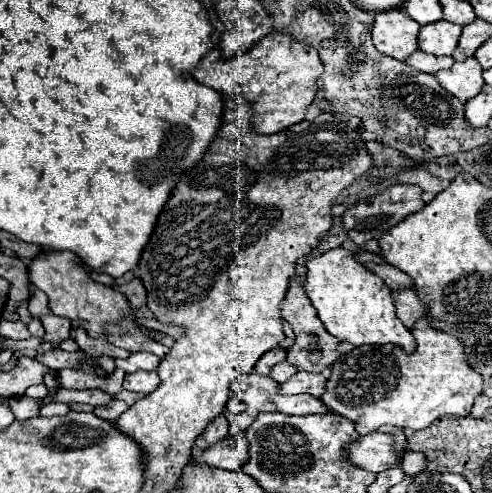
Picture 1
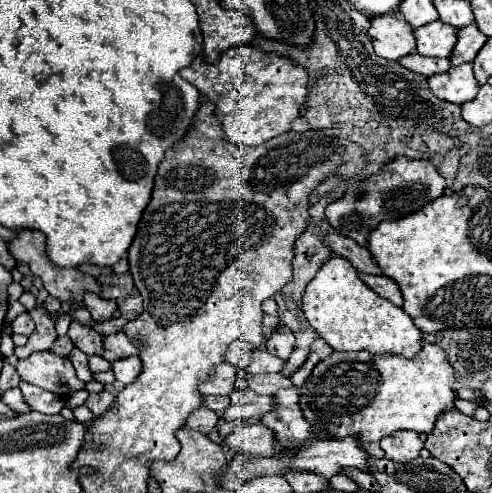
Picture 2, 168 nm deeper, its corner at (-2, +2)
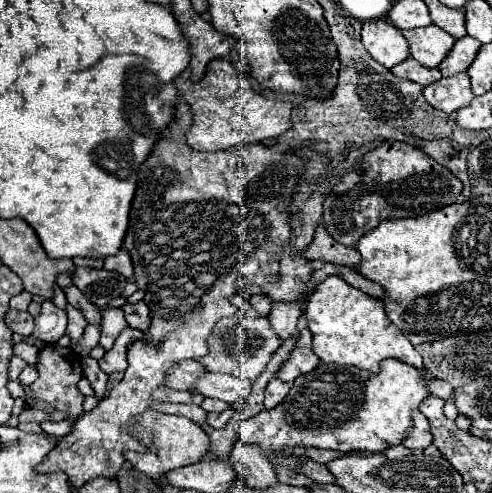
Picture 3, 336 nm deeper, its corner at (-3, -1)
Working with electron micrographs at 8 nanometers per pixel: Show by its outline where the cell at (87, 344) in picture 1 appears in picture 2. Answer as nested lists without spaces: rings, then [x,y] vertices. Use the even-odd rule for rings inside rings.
[[[72,321],[70,329],[68,329],[68,337],[86,355],[102,355],[104,353],[102,335],[96,333],[92,327],[86,327],[86,325],[80,325],[78,321]]]

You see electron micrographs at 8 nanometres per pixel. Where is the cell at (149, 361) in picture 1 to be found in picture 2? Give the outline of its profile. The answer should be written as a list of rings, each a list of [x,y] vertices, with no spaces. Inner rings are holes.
[[[116,333],[116,335],[106,335],[104,337],[104,359],[114,363],[118,359],[126,357],[138,357],[140,349],[134,345],[134,341],[126,333]]]

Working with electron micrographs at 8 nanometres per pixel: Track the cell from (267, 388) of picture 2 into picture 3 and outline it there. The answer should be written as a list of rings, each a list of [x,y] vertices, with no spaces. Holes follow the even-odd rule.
[[[203,374],[195,386],[195,392],[211,398],[219,398],[227,404],[237,402],[239,398],[245,398],[251,392],[251,382],[247,378],[233,378],[231,374]]]

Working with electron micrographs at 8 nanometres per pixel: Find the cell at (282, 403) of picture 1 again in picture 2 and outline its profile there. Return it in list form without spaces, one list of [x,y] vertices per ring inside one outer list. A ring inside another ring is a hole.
[[[250,389],[246,391],[234,391],[230,395],[232,405],[224,413],[226,421],[252,421],[252,419],[262,419],[268,411],[272,411],[274,399],[268,395],[258,395]]]

